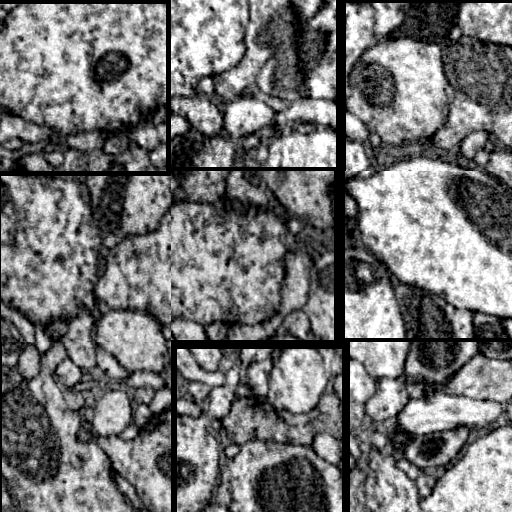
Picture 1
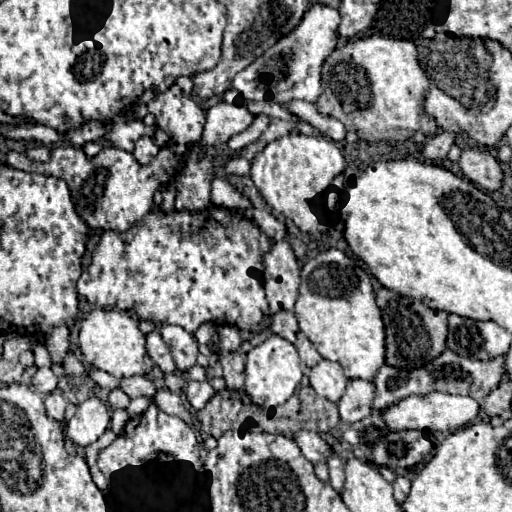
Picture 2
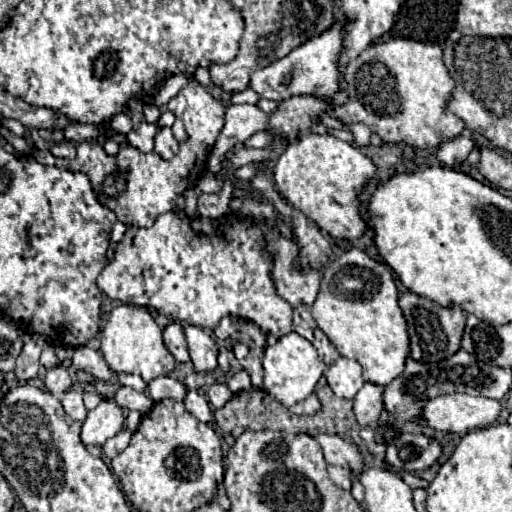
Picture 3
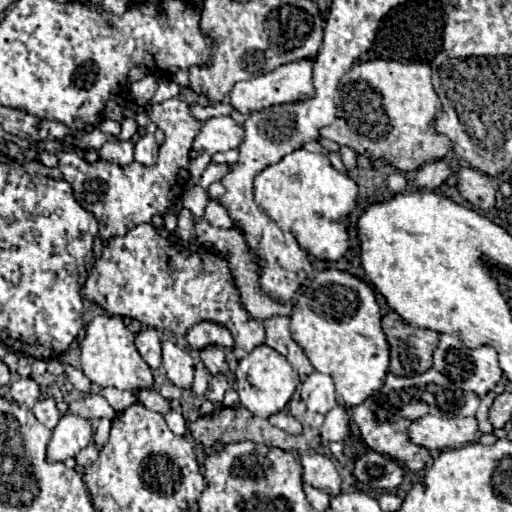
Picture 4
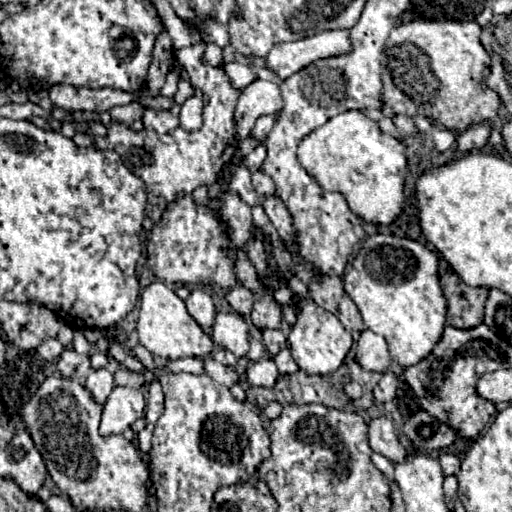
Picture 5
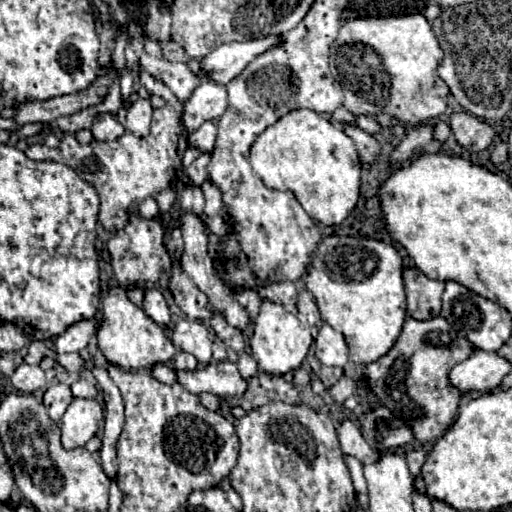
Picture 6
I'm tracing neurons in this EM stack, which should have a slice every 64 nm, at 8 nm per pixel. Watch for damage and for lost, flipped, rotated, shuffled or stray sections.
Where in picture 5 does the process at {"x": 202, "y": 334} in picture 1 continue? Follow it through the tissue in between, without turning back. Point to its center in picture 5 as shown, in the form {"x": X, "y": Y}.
{"x": 229, "y": 331}

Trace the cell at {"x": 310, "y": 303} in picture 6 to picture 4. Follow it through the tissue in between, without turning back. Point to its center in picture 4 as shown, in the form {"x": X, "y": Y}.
{"x": 295, "y": 355}

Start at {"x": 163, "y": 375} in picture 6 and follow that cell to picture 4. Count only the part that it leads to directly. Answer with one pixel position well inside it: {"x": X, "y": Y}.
{"x": 120, "y": 400}

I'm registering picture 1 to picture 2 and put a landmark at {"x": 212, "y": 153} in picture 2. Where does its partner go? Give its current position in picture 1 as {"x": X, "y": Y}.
{"x": 229, "y": 148}

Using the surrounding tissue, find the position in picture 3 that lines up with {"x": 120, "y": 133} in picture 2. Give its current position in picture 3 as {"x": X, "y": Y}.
{"x": 142, "y": 131}

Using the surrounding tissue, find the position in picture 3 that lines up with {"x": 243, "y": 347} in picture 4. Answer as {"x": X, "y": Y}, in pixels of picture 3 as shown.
{"x": 268, "y": 333}

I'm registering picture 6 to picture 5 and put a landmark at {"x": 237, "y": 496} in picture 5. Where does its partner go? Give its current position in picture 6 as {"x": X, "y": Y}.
{"x": 203, "y": 499}

